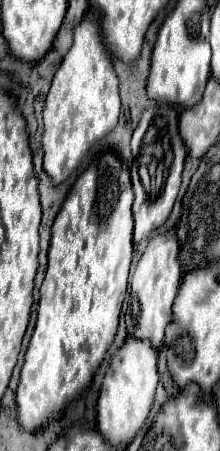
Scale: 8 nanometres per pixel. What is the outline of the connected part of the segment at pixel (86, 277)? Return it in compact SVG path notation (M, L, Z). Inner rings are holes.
M72 188L52 224L52 240L48 250L48 270L40 288L38 320L30 338L20 384L16 392L18 420L24 430L38 430L52 412L68 406L92 382L94 370L104 360L118 328L118 318L128 286L128 270L132 260L132 192L96 192L72 194Z

